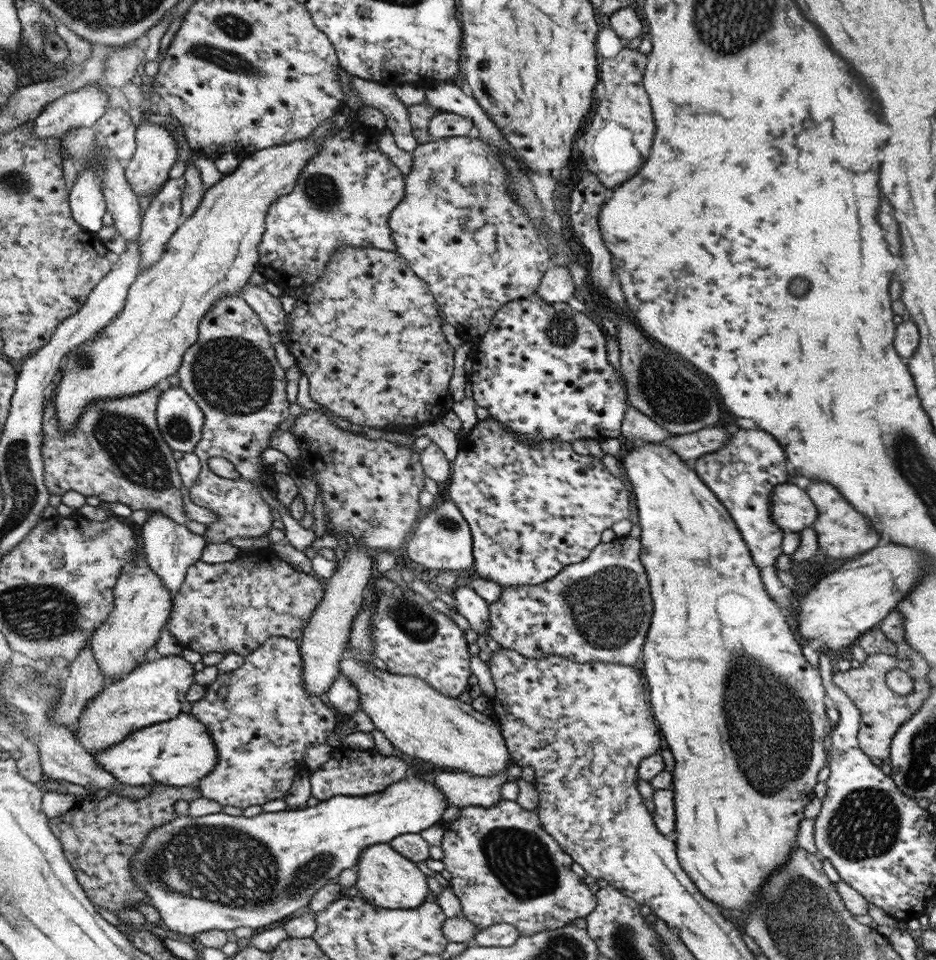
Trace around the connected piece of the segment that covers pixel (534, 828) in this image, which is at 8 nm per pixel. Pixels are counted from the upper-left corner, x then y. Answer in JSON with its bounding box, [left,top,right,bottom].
[441,799,597,936]

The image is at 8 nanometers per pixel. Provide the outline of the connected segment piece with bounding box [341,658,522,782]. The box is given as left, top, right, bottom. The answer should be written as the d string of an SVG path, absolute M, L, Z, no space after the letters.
M347 658L341 662L341 674L356 684L356 690L360 692L360 709L370 717L375 730L382 732L391 744L402 752L438 766L454 768L460 772L466 771L476 776L490 776L506 771L506 777L510 781L515 782L517 778L522 778L522 767L518 764L508 764L511 754L499 726L490 716L476 711L471 704L439 693L428 682L414 675L384 671L355 658Z

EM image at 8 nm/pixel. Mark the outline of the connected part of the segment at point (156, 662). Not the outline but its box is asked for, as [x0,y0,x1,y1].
[77,655,195,754]

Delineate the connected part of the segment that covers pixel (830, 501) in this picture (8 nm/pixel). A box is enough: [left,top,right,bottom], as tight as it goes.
[805,480,878,558]

